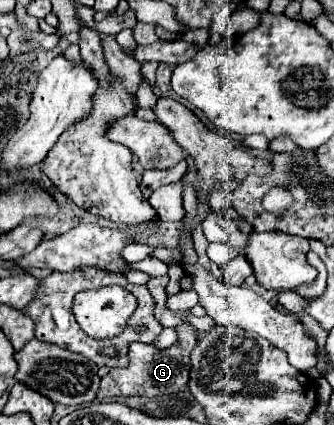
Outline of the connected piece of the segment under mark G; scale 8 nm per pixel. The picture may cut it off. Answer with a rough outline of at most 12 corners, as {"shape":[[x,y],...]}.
{"shape":[[188,324],[168,350],[134,342],[128,368],[110,370],[98,400],[158,396],[188,384]]}

